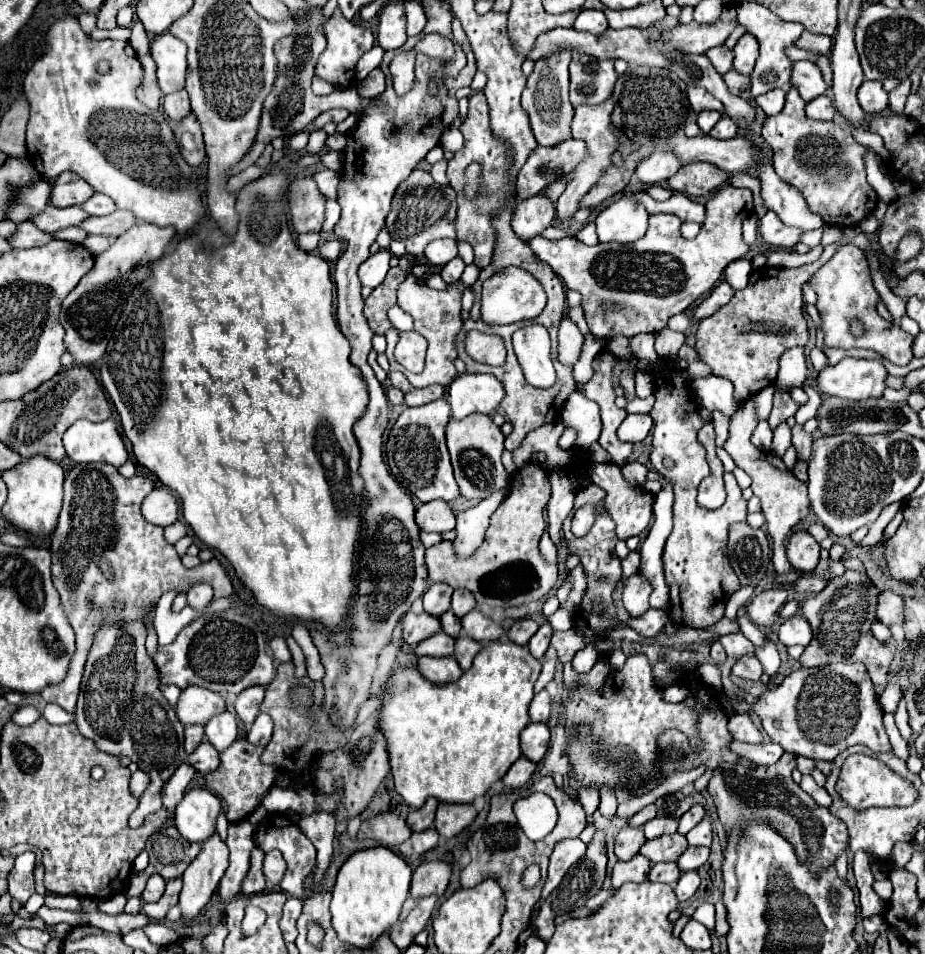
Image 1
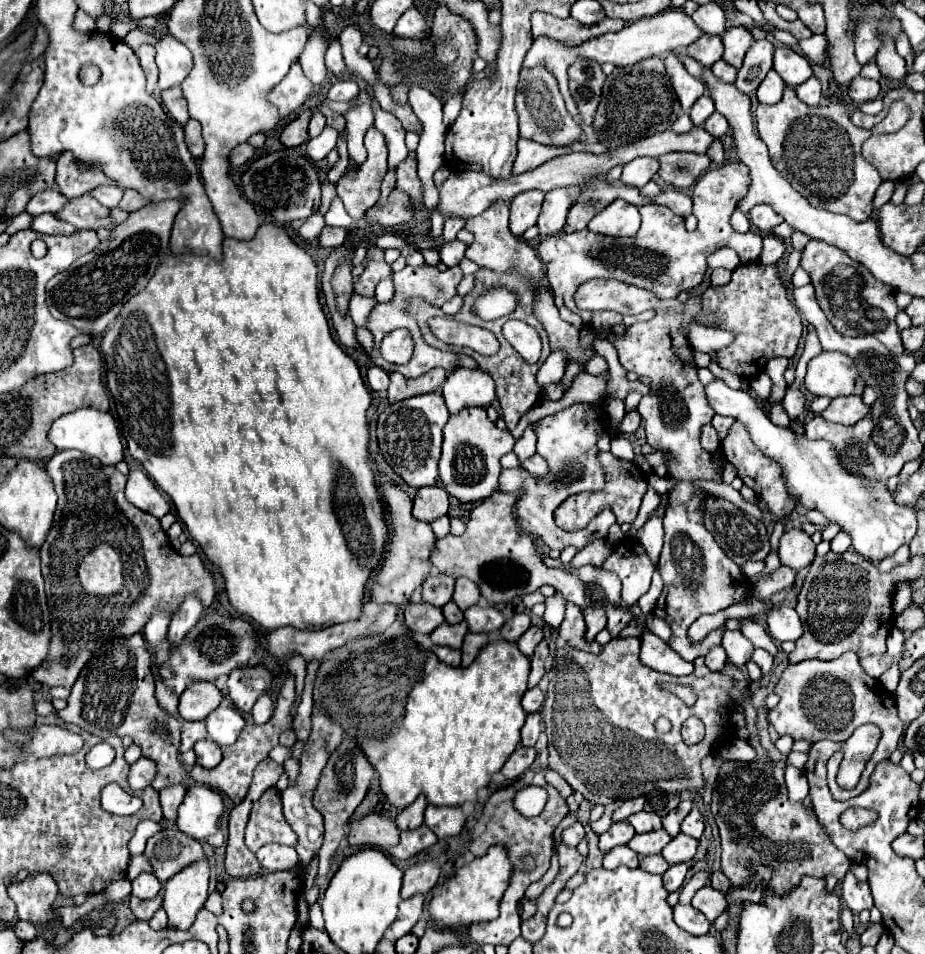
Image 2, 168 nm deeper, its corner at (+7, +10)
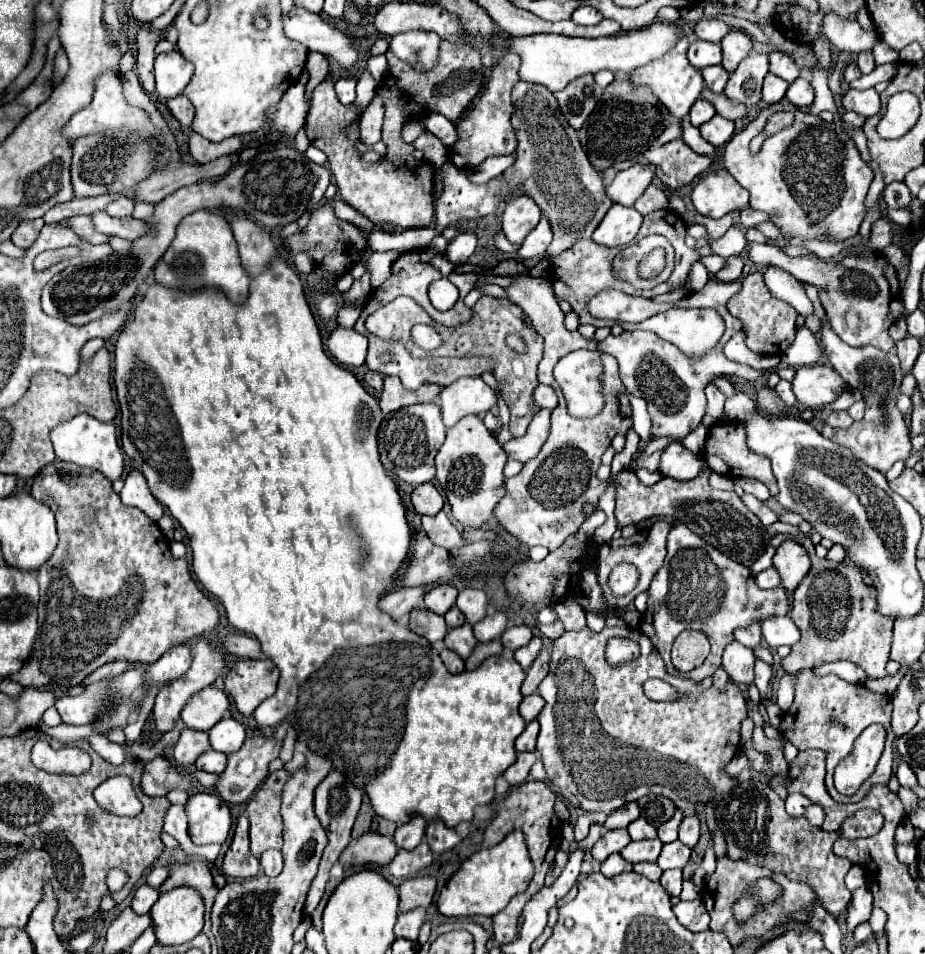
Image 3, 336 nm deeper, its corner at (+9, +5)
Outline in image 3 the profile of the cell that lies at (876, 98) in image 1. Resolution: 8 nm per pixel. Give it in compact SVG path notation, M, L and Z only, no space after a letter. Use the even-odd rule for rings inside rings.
M849 89L847 95L843 97L843 109L845 111L855 111L863 117L873 117L881 109L879 93L875 89L867 89L867 91Z

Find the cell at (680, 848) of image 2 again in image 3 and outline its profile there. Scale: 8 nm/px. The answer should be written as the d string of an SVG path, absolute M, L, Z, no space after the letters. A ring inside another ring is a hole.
M673 841L673 843L667 843L663 845L663 851L657 859L657 865L665 871L665 869L683 869L685 863L689 861L689 855L691 855L691 849L687 845L683 845L681 841Z

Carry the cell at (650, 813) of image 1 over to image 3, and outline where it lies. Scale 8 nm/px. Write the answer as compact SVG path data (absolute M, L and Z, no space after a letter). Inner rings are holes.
M629 803L617 811L613 811L611 815L607 815L607 821L603 823L605 829L621 829L627 827L631 821L635 821L639 817L639 805L637 803Z

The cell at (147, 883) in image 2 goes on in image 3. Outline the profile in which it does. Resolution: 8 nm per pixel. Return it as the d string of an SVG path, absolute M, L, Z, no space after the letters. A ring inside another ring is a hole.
M141 885L141 887L135 891L135 895L133 895L131 909L133 909L135 913L139 913L139 915L145 915L145 913L149 913L149 909L151 909L153 903L157 901L157 897L159 897L159 893L157 893L153 887Z

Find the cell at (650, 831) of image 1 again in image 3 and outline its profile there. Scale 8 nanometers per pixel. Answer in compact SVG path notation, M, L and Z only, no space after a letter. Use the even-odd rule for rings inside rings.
M639 817L637 821L629 823L627 827L629 835L633 841L641 841L641 839L655 839L657 837L657 829L653 825L649 825L643 817Z

